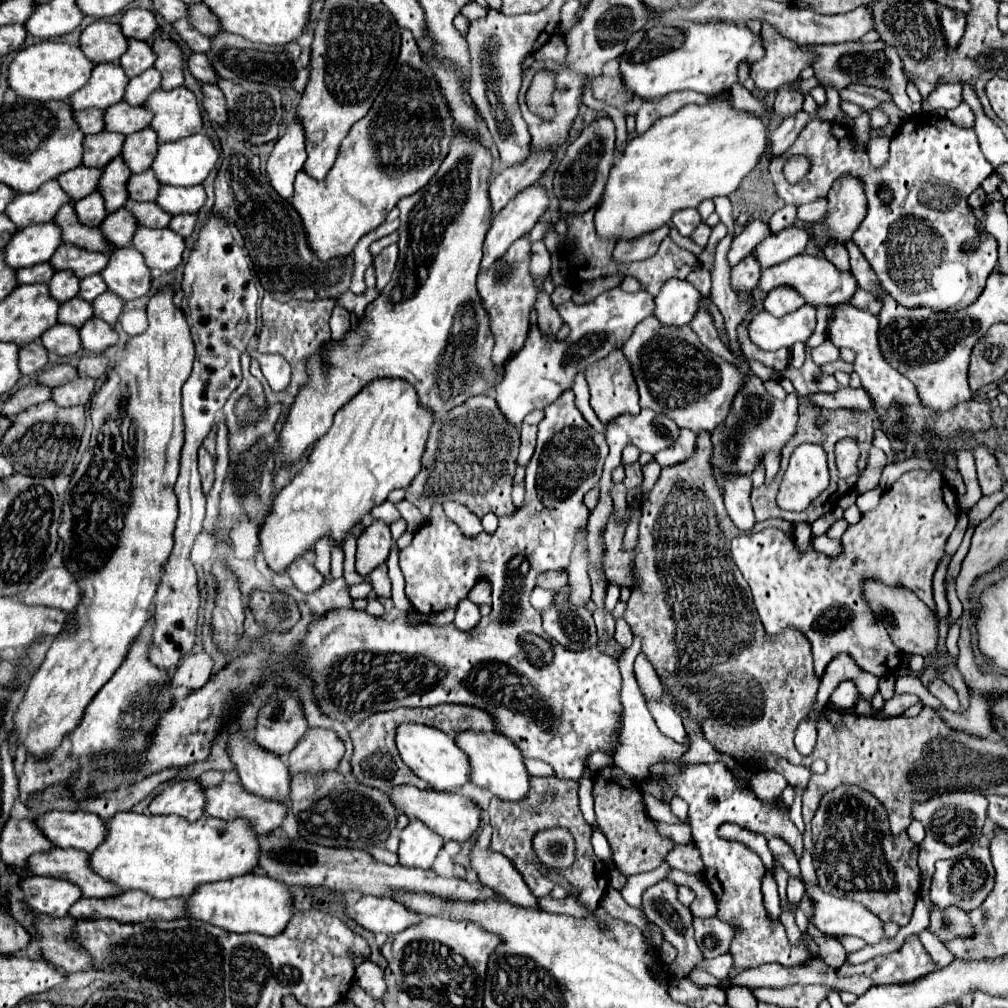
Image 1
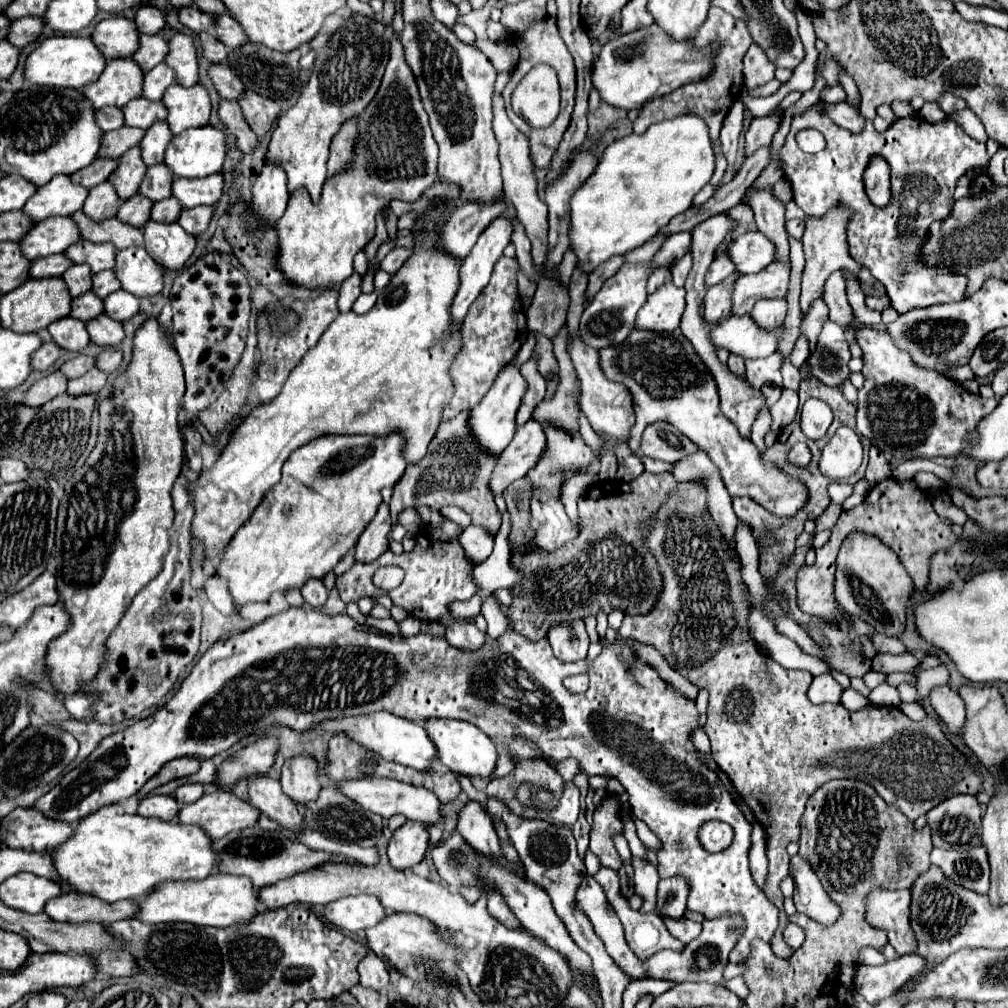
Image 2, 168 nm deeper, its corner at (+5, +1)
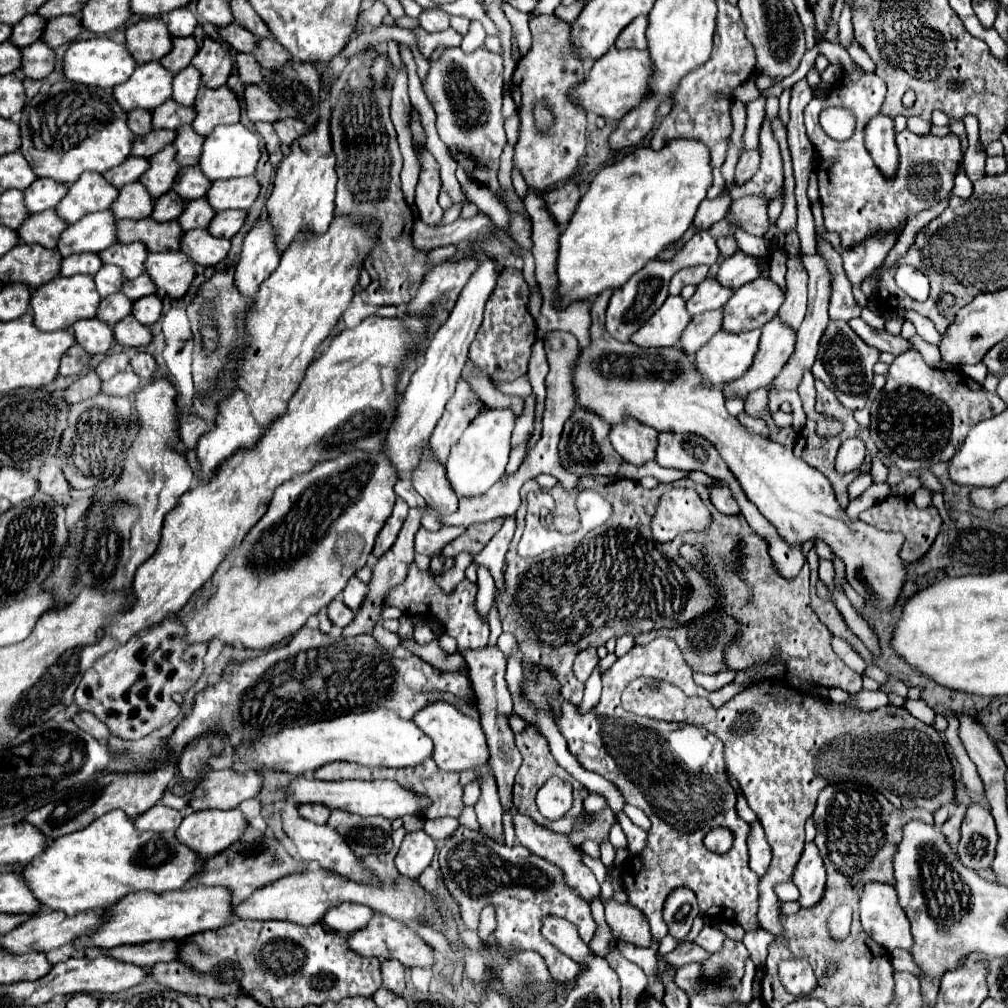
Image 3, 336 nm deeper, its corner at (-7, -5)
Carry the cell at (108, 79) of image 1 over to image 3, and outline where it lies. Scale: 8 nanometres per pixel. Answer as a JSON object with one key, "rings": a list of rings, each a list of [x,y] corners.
{"rings":[[[158,61],[138,65],[132,77],[114,87],[114,99],[124,111],[156,109],[172,95],[172,73]]]}

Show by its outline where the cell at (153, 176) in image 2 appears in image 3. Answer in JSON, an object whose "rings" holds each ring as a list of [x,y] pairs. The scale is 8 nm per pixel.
{"rings":[[[188,167],[188,169],[180,169],[172,191],[182,201],[192,201],[192,199],[204,197],[204,189],[208,185],[210,181],[204,177],[204,173],[200,173],[200,167]]]}

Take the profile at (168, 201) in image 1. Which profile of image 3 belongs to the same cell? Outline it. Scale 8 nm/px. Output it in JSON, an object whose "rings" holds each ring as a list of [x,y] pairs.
{"rings":[[[238,177],[232,181],[214,181],[206,191],[206,201],[216,211],[248,209],[260,193],[254,177]]]}

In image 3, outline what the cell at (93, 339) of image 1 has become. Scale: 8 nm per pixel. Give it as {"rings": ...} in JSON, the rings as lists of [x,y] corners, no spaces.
{"rings":[[[132,315],[124,317],[122,321],[118,321],[114,327],[114,339],[116,343],[124,345],[124,347],[144,347],[150,343],[152,333],[148,327],[140,325]]]}

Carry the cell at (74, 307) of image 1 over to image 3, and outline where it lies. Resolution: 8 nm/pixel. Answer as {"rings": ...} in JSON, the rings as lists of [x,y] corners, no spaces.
{"rings":[[[114,293],[112,297],[106,297],[100,301],[96,319],[104,321],[106,325],[112,327],[112,325],[116,325],[116,321],[130,315],[130,307],[132,307],[132,301],[128,301],[128,297],[124,297],[122,293]]]}

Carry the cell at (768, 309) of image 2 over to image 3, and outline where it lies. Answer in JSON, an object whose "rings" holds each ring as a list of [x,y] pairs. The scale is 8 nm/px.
{"rings":[[[774,317],[762,327],[760,349],[756,361],[748,373],[728,383],[724,389],[726,397],[738,395],[746,399],[746,395],[758,387],[766,387],[774,381],[774,377],[782,371],[786,361],[790,359],[796,343],[796,331],[790,329],[780,317]]]}

